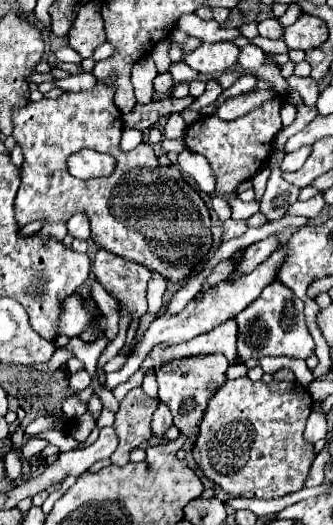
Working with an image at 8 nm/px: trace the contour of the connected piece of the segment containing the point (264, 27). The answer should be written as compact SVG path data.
M267 18L267 20L259 22L259 24L257 24L257 30L259 30L261 36L265 36L265 38L273 38L273 40L283 36L283 26L279 24L277 18Z

